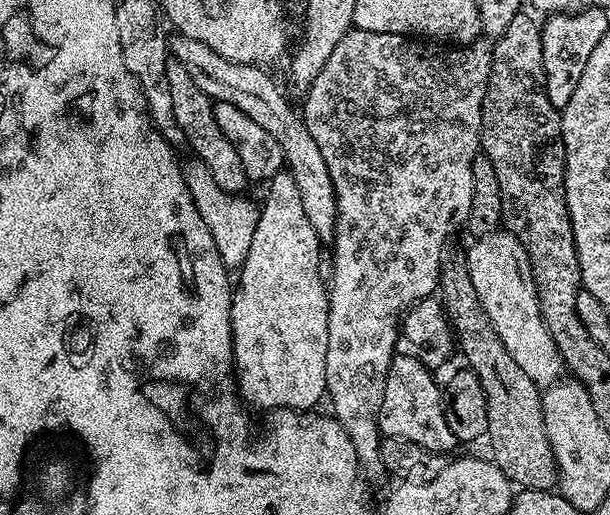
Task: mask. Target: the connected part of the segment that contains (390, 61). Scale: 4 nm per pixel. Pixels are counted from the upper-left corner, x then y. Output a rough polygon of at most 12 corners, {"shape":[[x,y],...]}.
{"shape":[[351,29],[301,114],[337,197],[325,373],[366,456],[473,205],[492,48]]}

